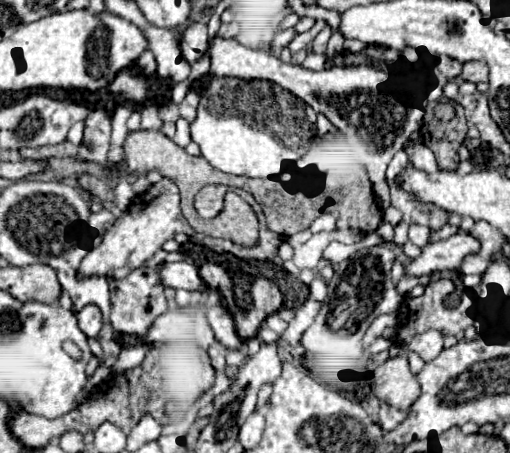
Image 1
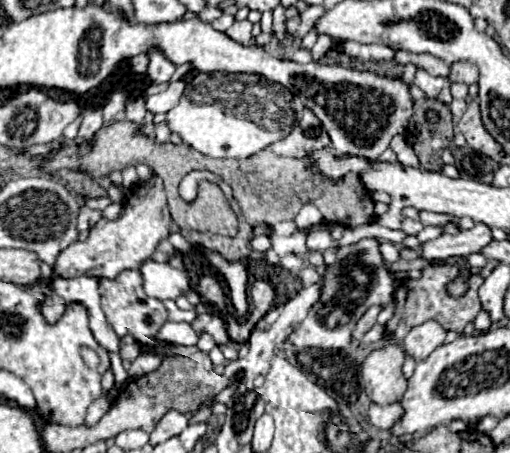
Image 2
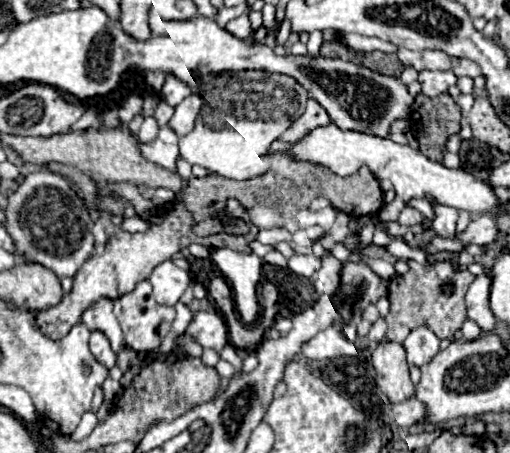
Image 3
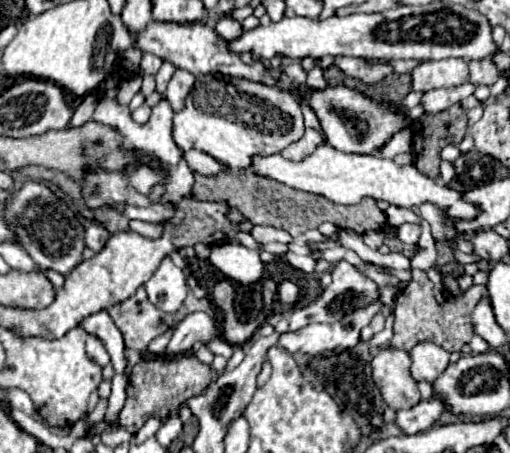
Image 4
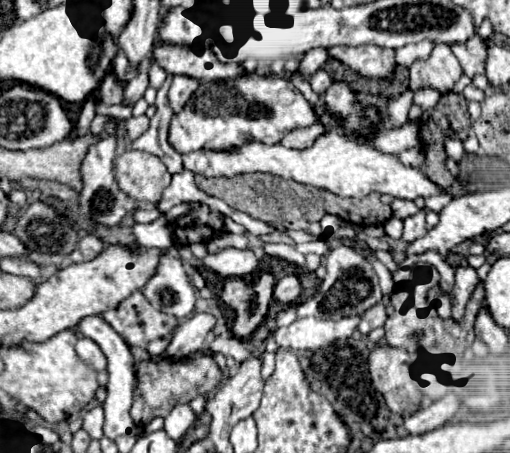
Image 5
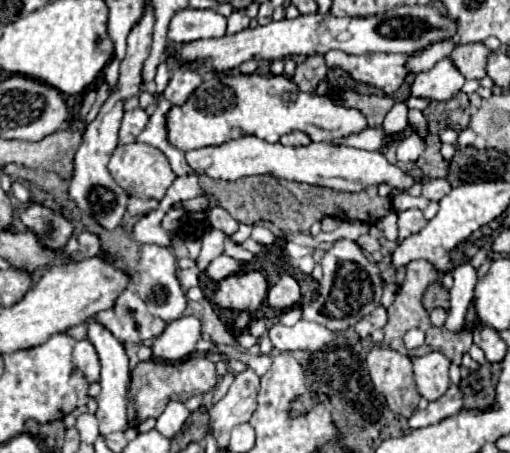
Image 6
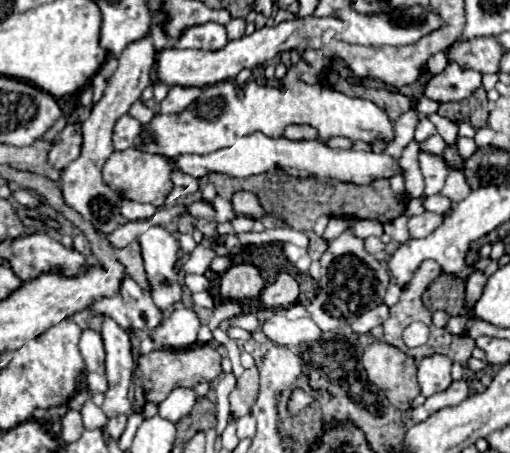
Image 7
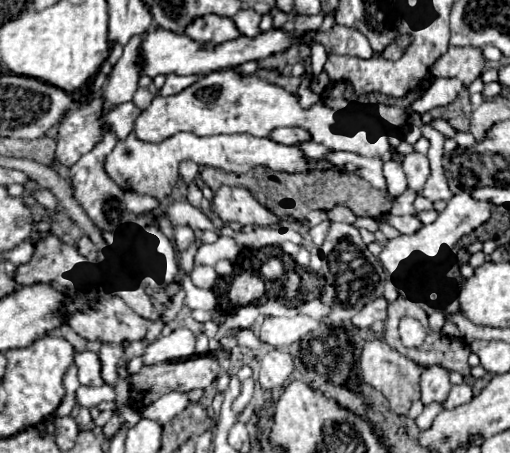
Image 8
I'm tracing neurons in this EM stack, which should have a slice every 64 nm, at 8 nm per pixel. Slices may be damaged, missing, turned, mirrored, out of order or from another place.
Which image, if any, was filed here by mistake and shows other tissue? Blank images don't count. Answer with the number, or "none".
none

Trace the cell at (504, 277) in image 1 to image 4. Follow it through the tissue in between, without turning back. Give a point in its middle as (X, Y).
(482, 319)

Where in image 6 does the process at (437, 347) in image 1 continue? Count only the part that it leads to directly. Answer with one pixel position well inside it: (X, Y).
(432, 377)

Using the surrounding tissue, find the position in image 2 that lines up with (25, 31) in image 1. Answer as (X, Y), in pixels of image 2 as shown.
(15, 31)

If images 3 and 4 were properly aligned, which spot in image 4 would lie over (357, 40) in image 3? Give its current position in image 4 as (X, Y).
(365, 61)

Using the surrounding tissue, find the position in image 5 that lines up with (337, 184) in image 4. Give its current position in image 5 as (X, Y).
(342, 176)

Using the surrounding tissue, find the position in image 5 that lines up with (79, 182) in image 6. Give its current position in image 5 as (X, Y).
(81, 192)

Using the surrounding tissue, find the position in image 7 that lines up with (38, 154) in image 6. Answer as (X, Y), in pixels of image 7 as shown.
(34, 157)

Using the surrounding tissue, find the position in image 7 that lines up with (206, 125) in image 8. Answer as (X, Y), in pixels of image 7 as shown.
(208, 142)

